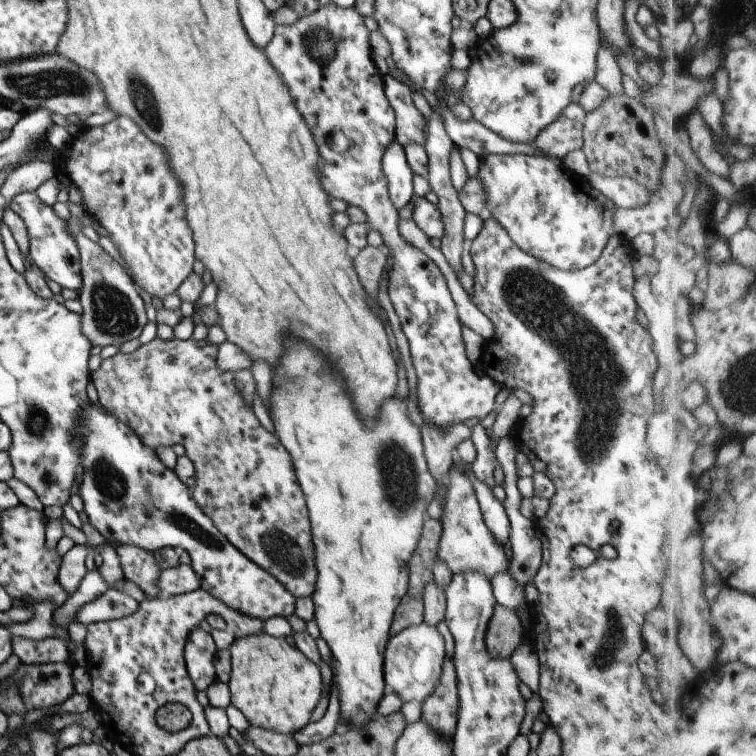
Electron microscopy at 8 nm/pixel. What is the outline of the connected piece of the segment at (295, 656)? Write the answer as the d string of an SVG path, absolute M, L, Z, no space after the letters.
M263 631L235 638L229 646L231 667L229 681L231 704L248 719L251 726L292 735L310 722L312 711L322 698L320 668L297 647Z

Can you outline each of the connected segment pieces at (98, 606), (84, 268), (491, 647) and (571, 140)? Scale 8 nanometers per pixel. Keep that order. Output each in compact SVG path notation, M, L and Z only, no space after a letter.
M109 587L102 596L84 604L73 622L89 625L91 622L119 619L136 612L138 606L139 602L129 594Z
M82 232L76 242L80 258L82 288L77 299L82 304L81 330L94 346L122 346L124 342L138 339L148 323L144 301L134 288L126 270L98 243L92 242Z
M497 602L486 629L485 644L488 654L492 658L509 659L523 643L524 634L518 615Z
M561 116L533 140L534 146L548 156L563 159L568 152L584 144L583 124Z

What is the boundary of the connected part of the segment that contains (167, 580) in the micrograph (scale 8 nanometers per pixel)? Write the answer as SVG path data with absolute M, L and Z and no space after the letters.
M180 563L170 570L161 570L156 586L160 588L160 598L167 599L200 589L201 582L192 565Z

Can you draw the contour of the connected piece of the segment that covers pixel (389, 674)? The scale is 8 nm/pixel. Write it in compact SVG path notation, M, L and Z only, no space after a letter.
M422 621L404 628L396 636L391 636L386 645L383 660L384 682L388 690L396 693L404 703L416 701L423 704L440 682L445 657L444 638L437 627Z

